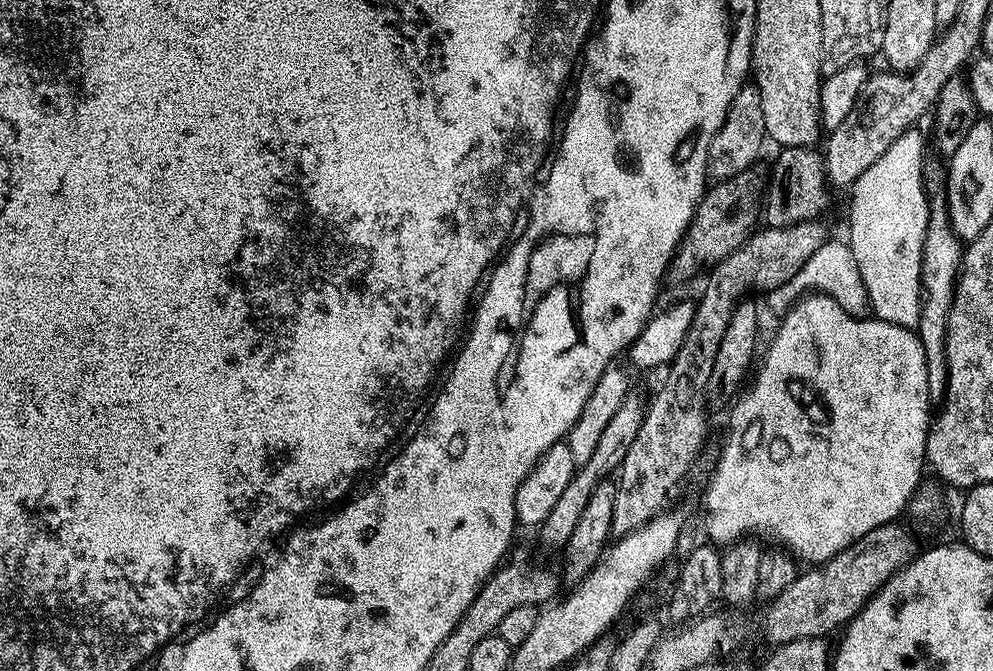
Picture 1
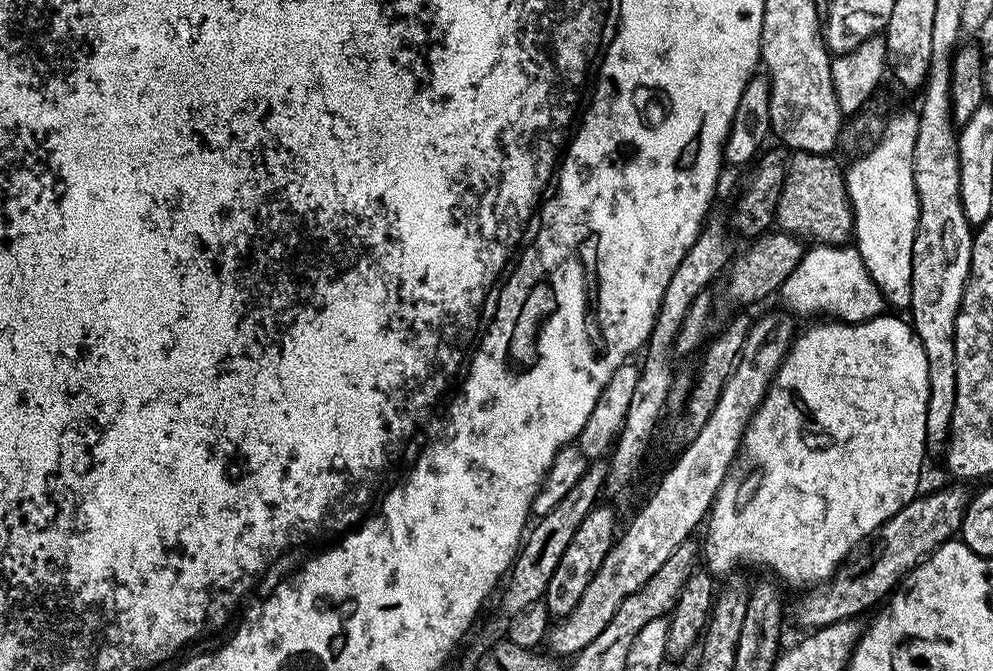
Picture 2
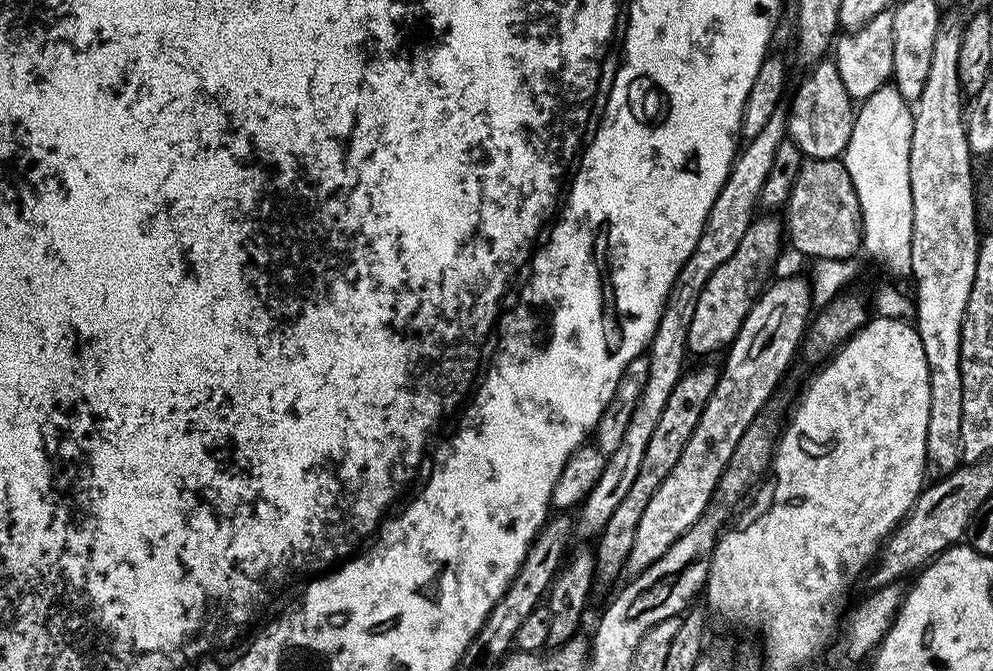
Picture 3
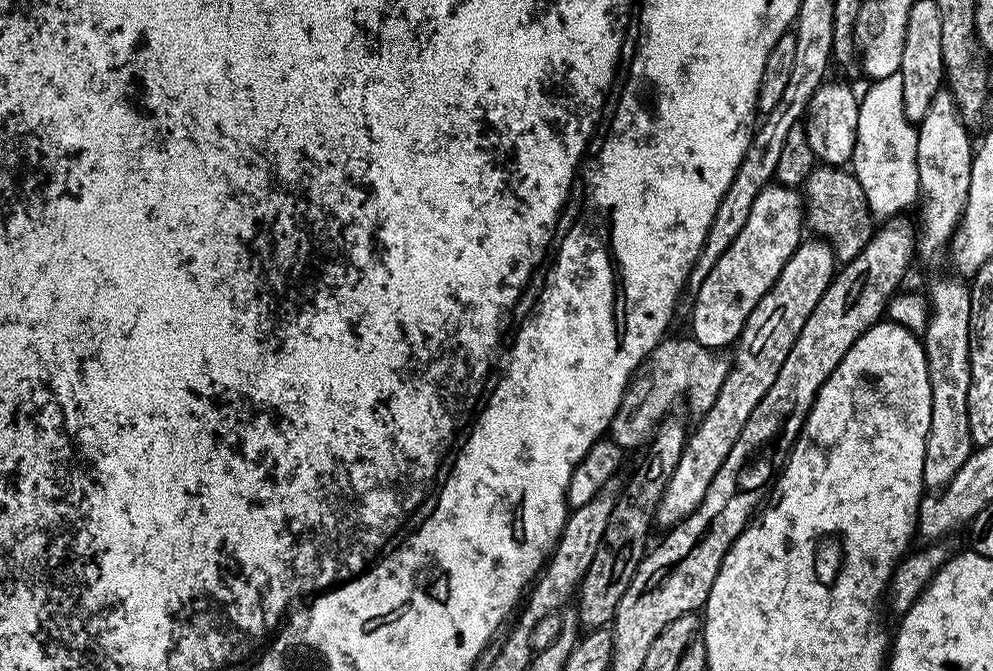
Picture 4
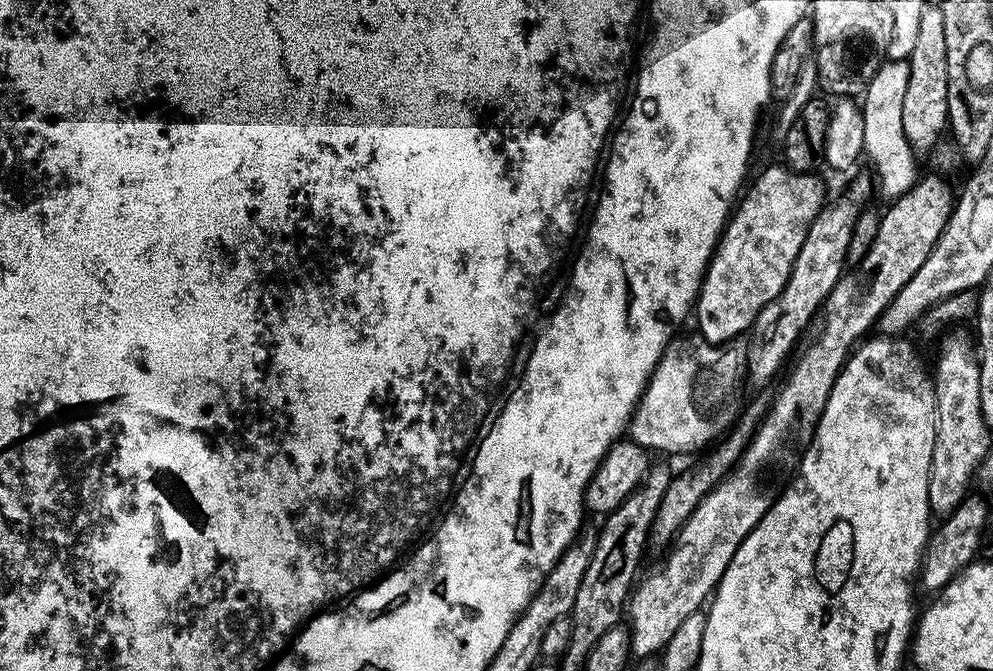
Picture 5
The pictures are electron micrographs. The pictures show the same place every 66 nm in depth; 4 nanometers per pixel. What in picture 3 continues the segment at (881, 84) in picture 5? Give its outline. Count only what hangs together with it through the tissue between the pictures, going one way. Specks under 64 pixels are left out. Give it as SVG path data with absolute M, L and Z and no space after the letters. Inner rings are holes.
M889 82L882 85L870 98L866 98L855 109L852 121L850 142L842 157L850 182L858 194L862 210L864 227L863 251L869 252L876 260L881 260L896 276L907 277L912 270L912 199L910 198L910 138L914 135L914 108L902 94L898 94L896 85Z

